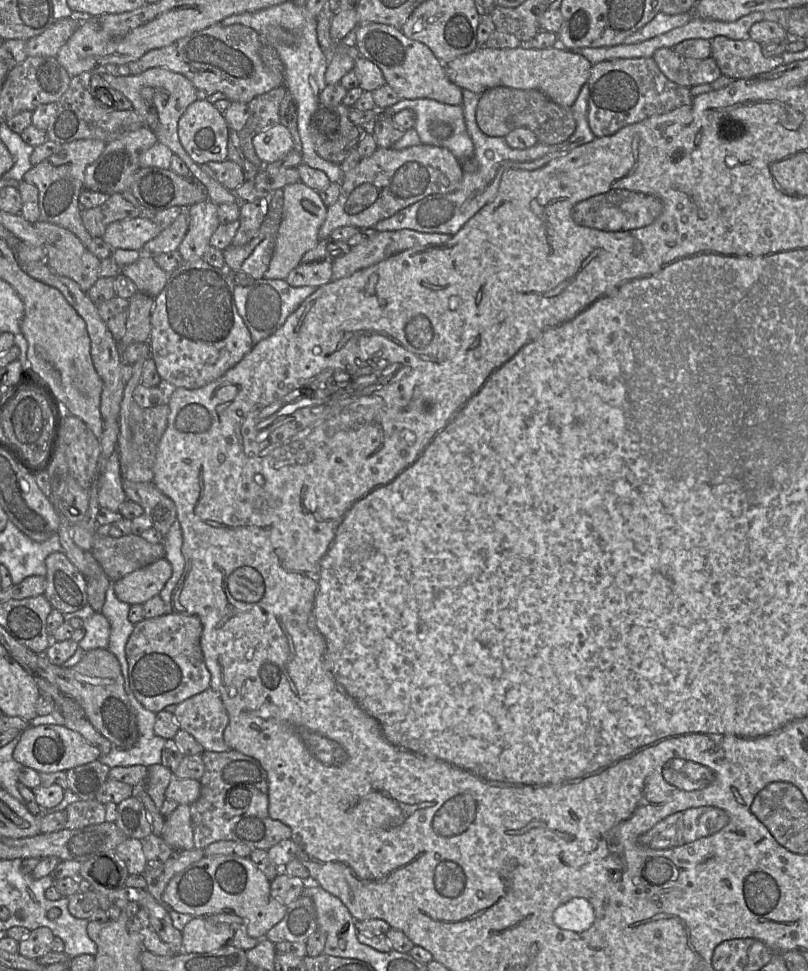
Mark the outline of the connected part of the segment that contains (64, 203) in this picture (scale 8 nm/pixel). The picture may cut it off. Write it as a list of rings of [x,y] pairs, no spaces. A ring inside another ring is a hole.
[[[81,139],[61,145],[60,150],[32,166],[23,176],[23,181],[38,189],[40,221],[63,227],[74,233],[89,249],[92,237],[82,221],[79,196],[84,189],[85,170],[95,162],[105,149],[106,143],[96,139]]]

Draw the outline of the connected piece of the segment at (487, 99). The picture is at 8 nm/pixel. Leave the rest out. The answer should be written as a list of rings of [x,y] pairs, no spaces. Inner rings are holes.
[[[495,87],[480,95],[476,108],[476,123],[479,129],[490,137],[505,137],[517,128],[530,129],[538,143],[558,144],[567,140],[575,131],[576,121],[570,107],[554,103],[536,89],[515,89]]]

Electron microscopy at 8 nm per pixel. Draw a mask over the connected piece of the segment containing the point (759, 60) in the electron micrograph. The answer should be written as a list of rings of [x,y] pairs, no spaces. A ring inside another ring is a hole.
[[[716,36],[711,40],[711,49],[721,74],[734,80],[752,78],[784,64],[781,55],[765,57],[761,44],[750,38],[732,40]]]

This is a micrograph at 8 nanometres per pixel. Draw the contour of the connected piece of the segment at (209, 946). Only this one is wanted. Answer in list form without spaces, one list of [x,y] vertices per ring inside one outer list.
[[[193,917],[182,930],[183,953],[206,953],[232,945],[234,930],[207,917]]]

